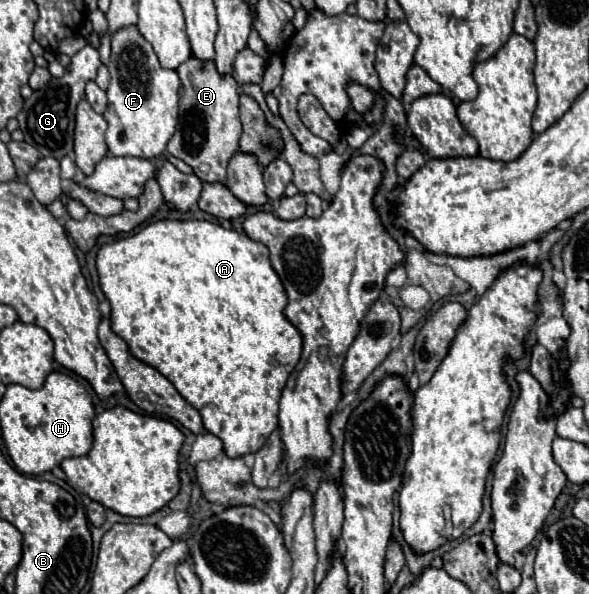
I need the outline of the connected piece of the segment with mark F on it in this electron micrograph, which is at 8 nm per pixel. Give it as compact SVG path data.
M136 27L120 29L112 35L110 55L110 85L108 107L104 119L108 121L106 145L114 157L142 157L154 159L166 151L166 143L172 139L178 123L178 95L180 79L176 71L162 69L150 43L138 33Z

